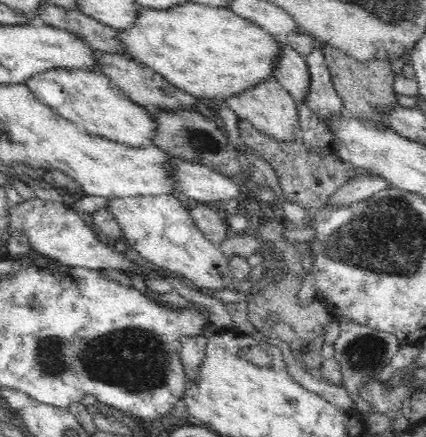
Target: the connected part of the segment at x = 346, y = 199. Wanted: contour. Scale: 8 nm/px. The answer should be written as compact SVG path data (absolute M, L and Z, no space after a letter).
M357 174L352 178L351 183L347 181L347 185L343 185L341 189L335 191L335 195L329 199L331 208L351 207L358 201L363 201L371 197L379 190L384 190L391 185L383 180L383 177L371 176L371 174Z

